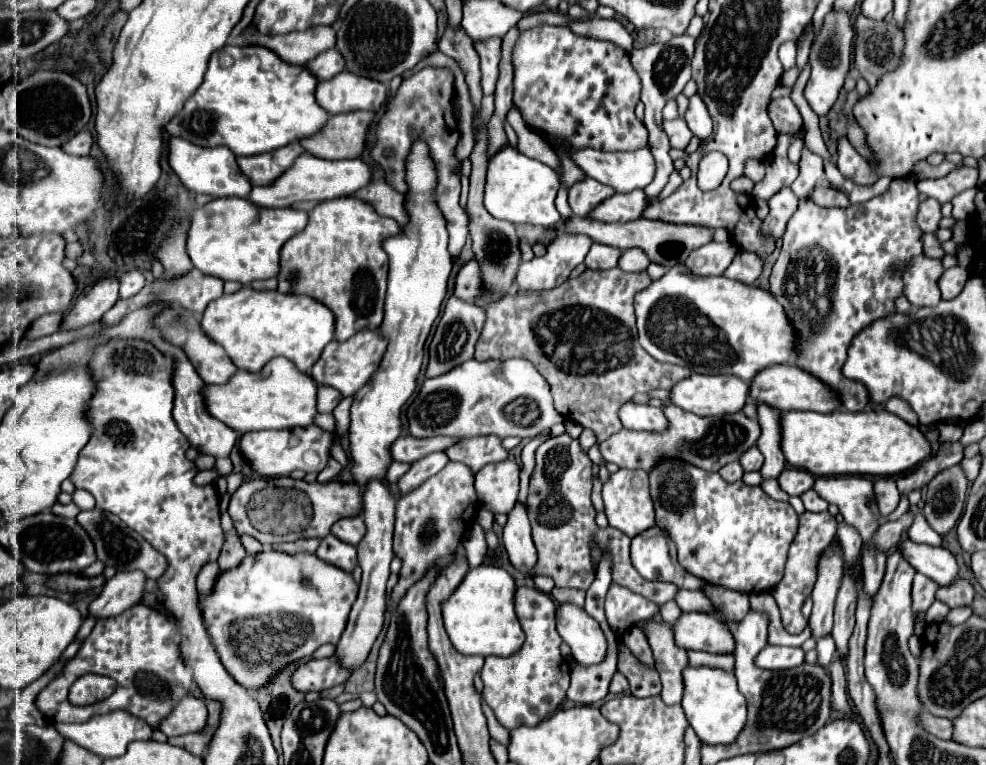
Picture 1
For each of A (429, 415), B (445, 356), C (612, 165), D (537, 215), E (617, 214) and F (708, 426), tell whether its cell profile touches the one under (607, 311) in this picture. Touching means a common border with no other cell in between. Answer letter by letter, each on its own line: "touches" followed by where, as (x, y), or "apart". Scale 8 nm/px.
A: touches (536, 369)
B: touches (480, 332)
C: apart
D: apart
E: apart
F: touches (611, 435)

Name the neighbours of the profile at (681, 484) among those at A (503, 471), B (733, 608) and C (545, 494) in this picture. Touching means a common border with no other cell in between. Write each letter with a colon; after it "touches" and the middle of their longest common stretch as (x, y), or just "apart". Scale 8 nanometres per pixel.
A: apart
B: touches (726, 587)
C: apart

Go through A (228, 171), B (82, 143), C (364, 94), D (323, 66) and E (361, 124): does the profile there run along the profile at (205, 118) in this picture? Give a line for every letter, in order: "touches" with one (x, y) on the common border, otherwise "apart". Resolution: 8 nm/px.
A: touches (205, 146)
B: apart
C: touches (317, 101)
D: touches (311, 73)
E: touches (316, 132)

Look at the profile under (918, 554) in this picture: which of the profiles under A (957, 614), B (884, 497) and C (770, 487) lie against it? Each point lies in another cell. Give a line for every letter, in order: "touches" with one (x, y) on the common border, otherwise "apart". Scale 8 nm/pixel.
A: apart
B: apart
C: apart

